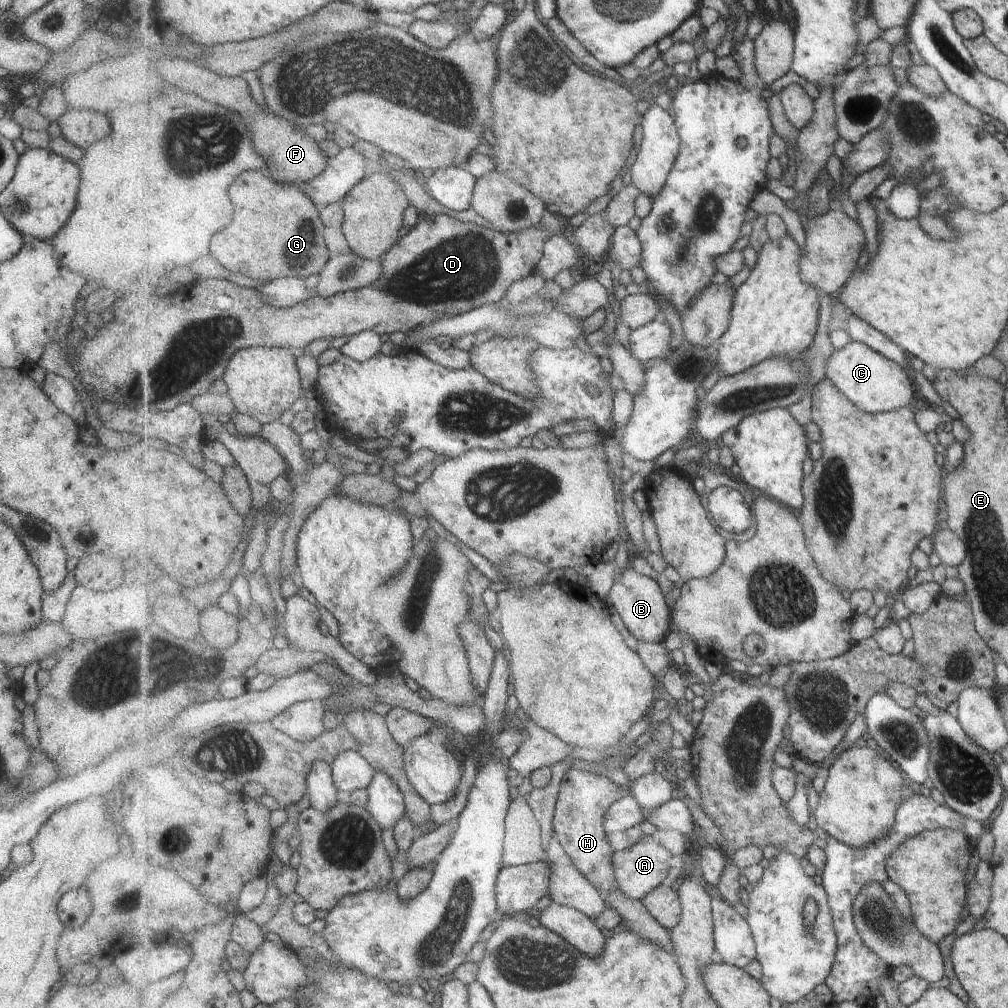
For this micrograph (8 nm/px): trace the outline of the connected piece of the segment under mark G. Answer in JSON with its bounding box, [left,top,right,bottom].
[211,172,331,280]

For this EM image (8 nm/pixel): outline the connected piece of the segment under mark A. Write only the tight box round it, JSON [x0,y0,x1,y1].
[614,835,673,901]

